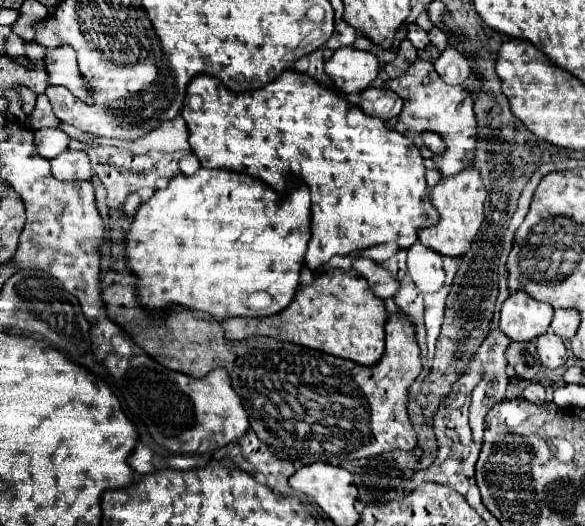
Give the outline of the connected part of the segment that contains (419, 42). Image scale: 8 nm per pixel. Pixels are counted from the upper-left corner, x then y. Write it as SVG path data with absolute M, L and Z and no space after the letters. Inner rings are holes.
M415 22L413 24L407 24L407 38L413 42L415 48L425 48L429 44L427 32L423 28L419 28Z

